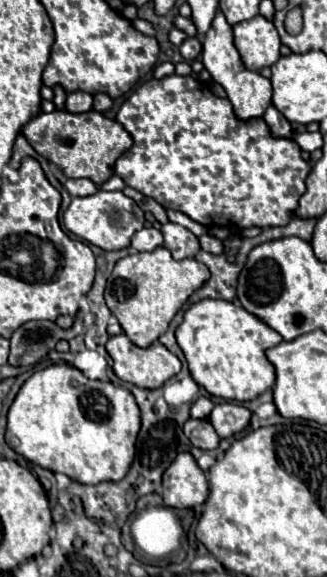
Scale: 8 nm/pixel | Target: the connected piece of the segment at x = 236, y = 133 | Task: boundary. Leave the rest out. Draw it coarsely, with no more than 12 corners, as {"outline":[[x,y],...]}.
{"outline":[[193,77],[117,121],[125,185],[205,227],[285,227],[311,165]]}

